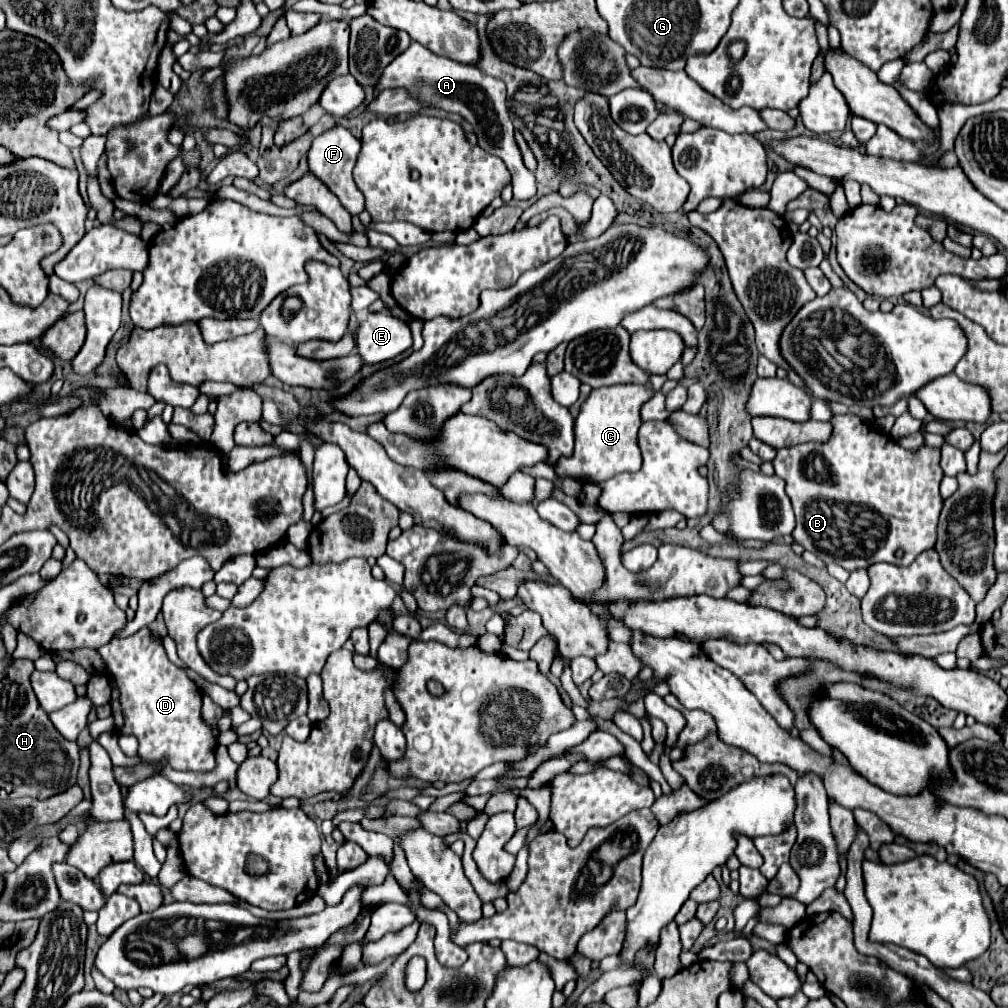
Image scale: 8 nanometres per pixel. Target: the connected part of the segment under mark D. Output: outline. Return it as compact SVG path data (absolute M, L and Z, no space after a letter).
M148 628L128 638L114 638L98 648L112 678L112 716L120 734L132 734L140 742L144 760L164 760L174 770L212 770L212 750L218 744L212 726L202 718L202 694L198 686L168 660L162 644L152 640Z

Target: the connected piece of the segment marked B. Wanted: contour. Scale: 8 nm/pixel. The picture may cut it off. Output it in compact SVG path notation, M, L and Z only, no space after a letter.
M836 414L830 424L834 430L828 442L806 442L792 448L780 448L772 462L776 476L786 480L786 494L794 506L794 540L804 550L814 552L824 564L836 562L846 570L868 568L876 562L896 566L912 564L920 552L932 548L936 542L936 522L942 508L938 486L944 476L938 464L940 450L920 446L918 452L908 452L856 414Z

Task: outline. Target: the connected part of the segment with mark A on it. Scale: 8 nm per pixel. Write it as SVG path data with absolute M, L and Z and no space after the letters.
M412 42L406 52L396 56L382 72L382 76L376 82L378 90L384 88L406 88L412 90L412 94L420 94L424 102L432 102L432 108L440 108L446 112L458 112L464 120L468 120L474 126L474 132L478 136L478 146L486 152L498 156L504 160L512 174L512 188L514 188L514 200L528 200L536 194L536 182L534 174L526 170L520 150L514 140L514 126L510 122L508 106L506 106L506 86L502 80L492 78L470 64L460 64L444 56L436 56L426 46Z

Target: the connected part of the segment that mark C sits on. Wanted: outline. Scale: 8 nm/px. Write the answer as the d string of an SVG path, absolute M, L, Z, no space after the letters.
M622 384L610 388L592 390L584 400L582 410L574 422L574 452L568 458L558 458L554 472L560 478L570 478L576 482L606 482L620 472L636 472L642 466L642 456L638 450L638 428L640 406L652 396L646 386Z

